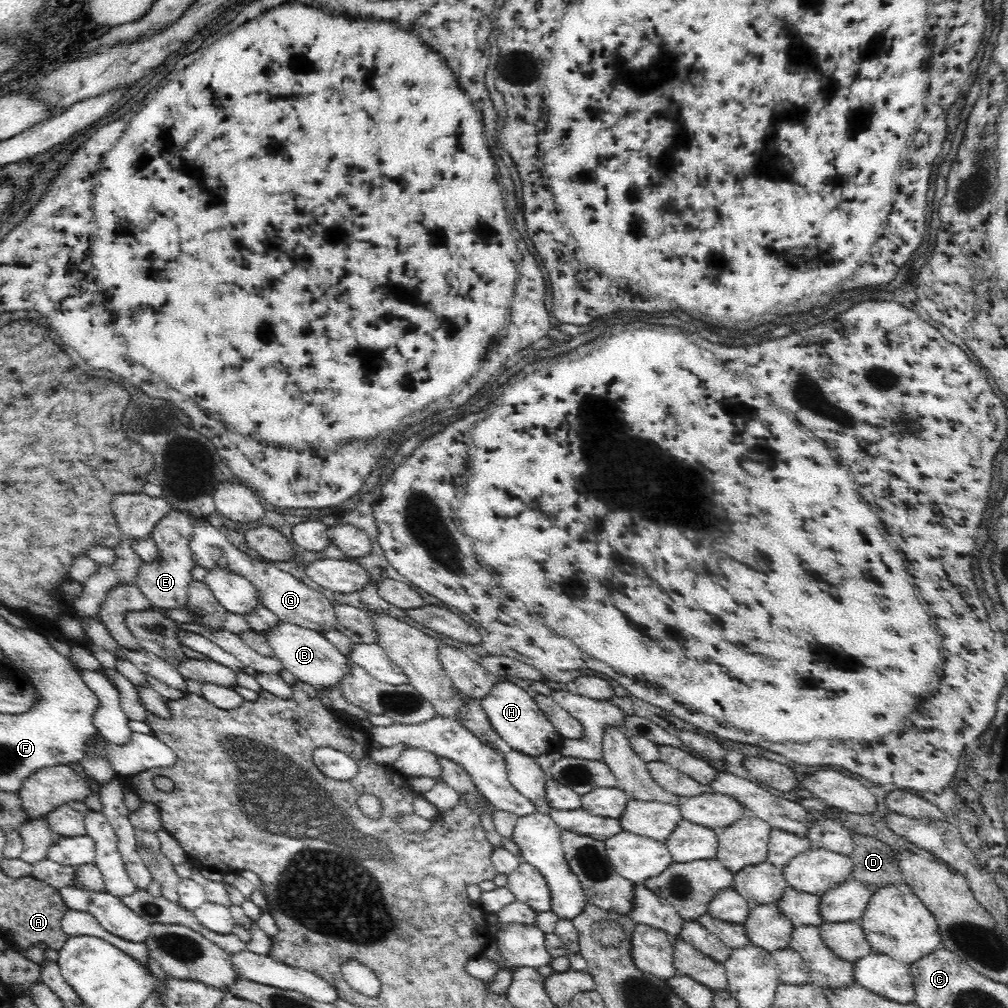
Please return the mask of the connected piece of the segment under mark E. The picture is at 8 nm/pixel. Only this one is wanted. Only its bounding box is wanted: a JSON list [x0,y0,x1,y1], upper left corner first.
[133,511,194,609]

